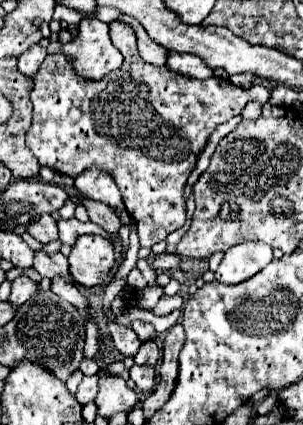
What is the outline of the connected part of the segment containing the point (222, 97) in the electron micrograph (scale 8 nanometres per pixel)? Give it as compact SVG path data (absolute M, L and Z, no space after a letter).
M112 22L110 38L112 44L122 52L124 64L118 70L106 74L106 78L102 80L86 80L78 76L70 66L68 58L62 54L48 56L42 62L38 76L34 76L34 88L30 94L34 104L34 116L32 126L26 134L26 146L32 150L32 154L42 166L64 172L72 178L76 178L82 170L90 166L102 166L106 172L110 172L116 180L118 190L122 192L122 200L128 214L136 222L140 244L150 248L184 224L184 186L196 166L198 154L206 146L208 136L216 130L218 124L230 120L232 116L238 116L248 102L268 102L270 92L262 84L240 88L216 76L196 80L186 78L166 66L150 66L138 54L136 34L130 24Z

